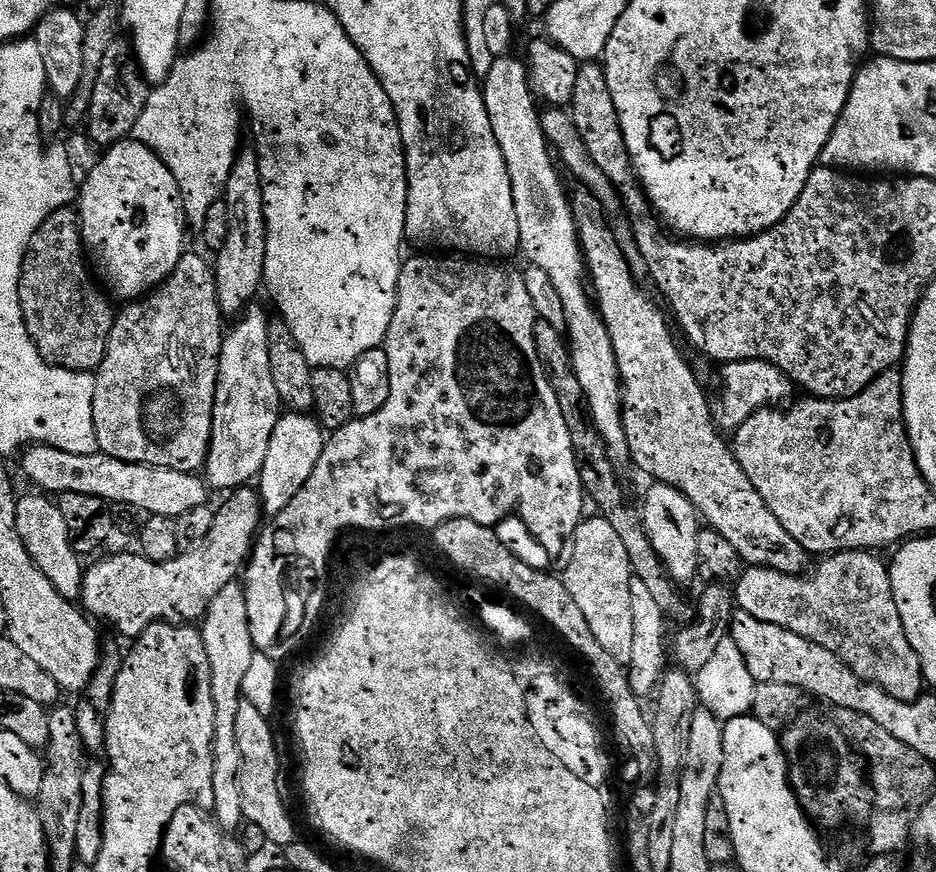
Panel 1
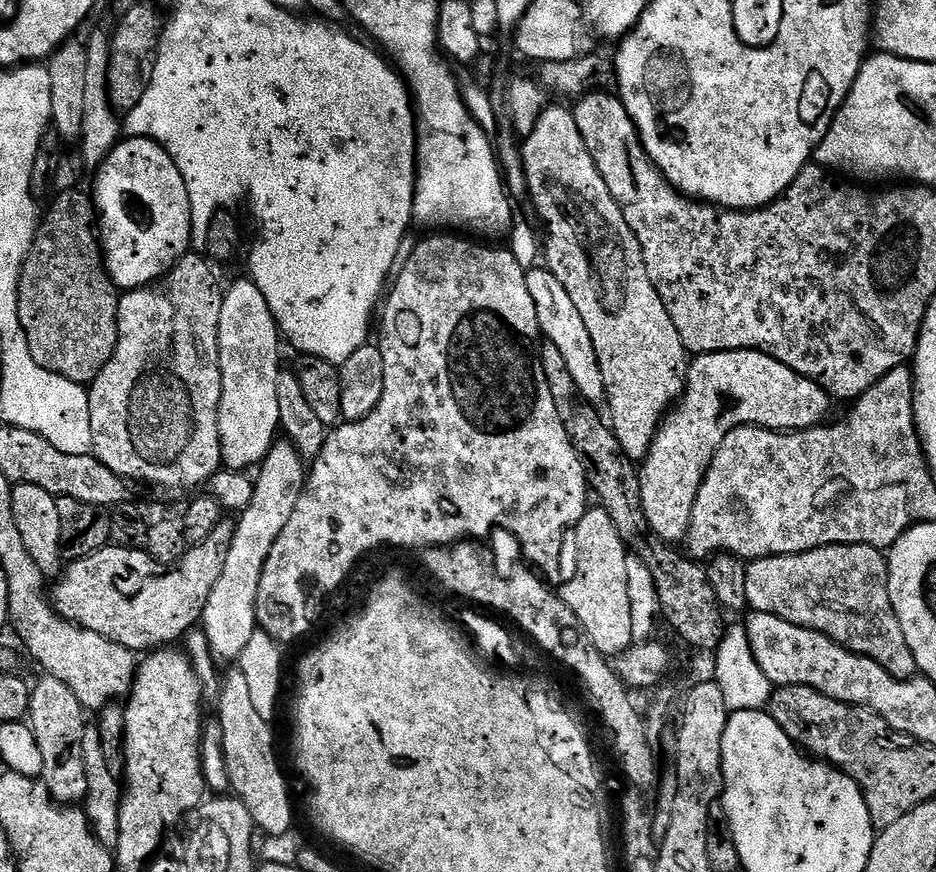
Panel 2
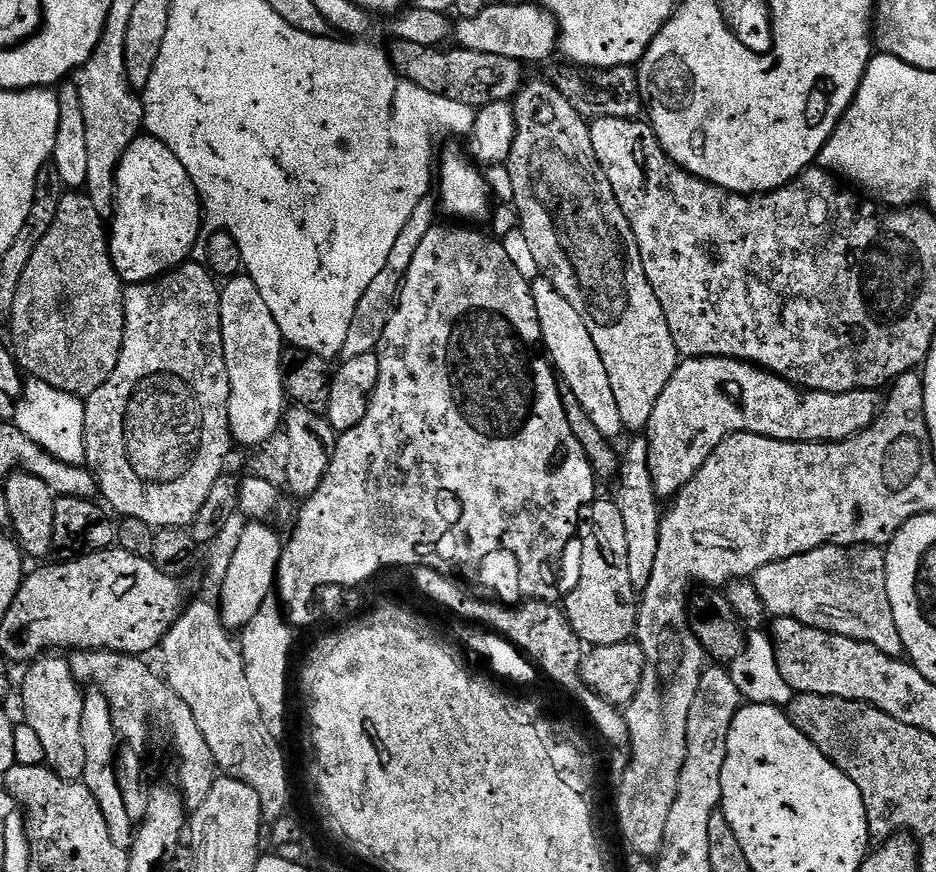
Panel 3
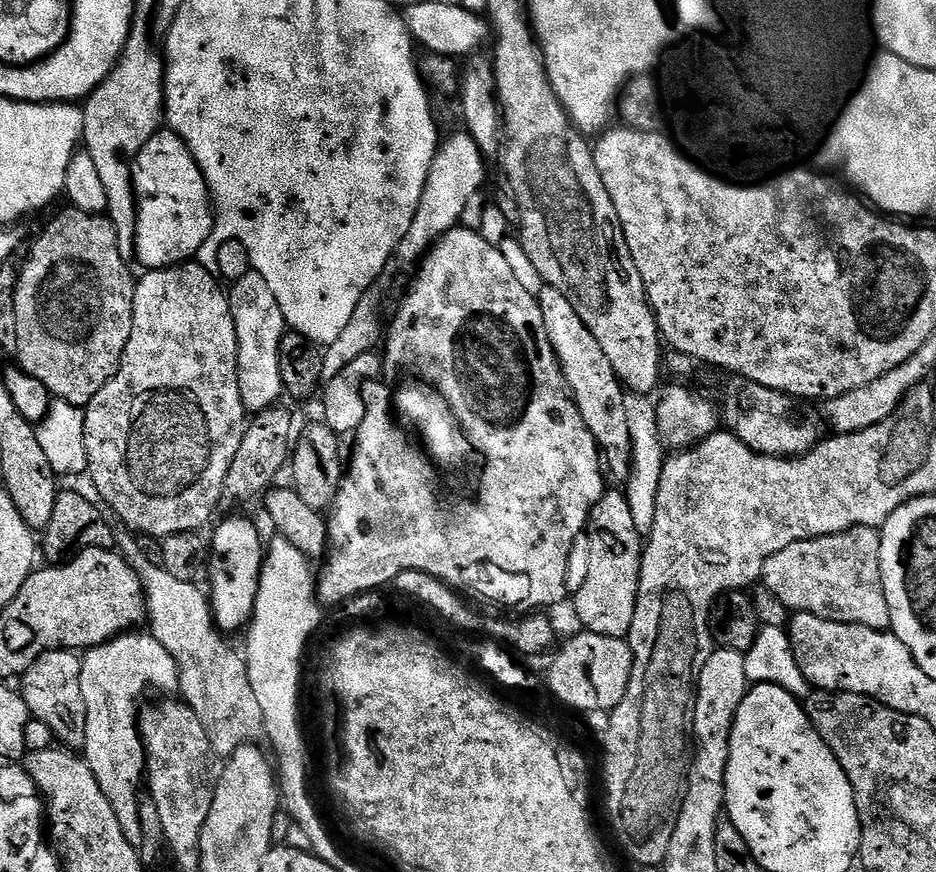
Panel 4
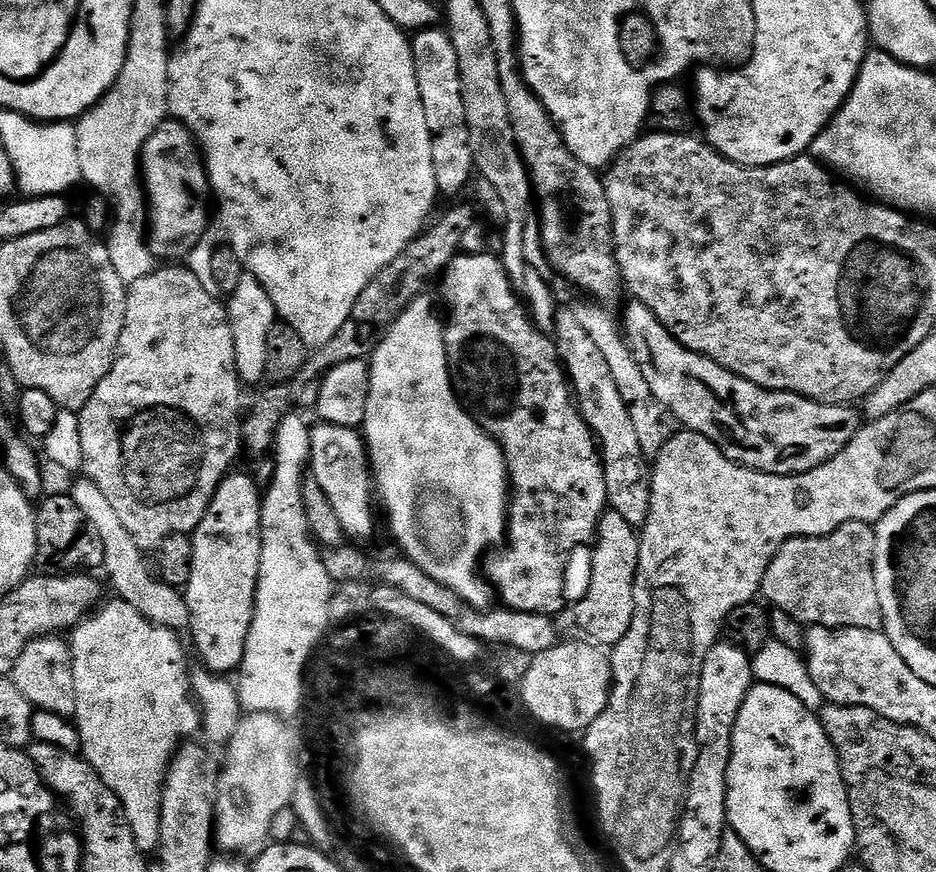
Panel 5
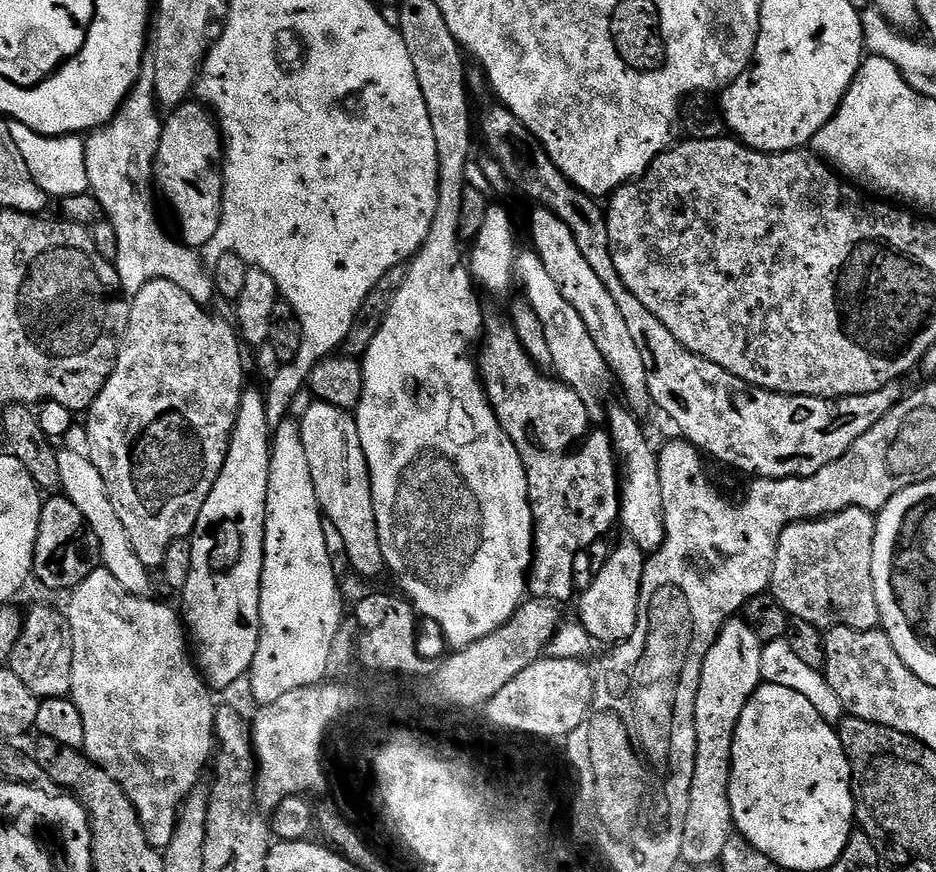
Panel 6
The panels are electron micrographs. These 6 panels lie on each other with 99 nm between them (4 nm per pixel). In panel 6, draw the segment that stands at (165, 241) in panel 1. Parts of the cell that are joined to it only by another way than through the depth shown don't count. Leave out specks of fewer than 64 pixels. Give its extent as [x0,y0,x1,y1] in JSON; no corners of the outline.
[154,102,224,250]

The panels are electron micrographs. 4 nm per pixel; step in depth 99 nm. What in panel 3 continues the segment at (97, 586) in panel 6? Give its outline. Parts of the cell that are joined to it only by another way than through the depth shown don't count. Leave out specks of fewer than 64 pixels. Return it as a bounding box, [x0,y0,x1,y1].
[82,690,136,850]

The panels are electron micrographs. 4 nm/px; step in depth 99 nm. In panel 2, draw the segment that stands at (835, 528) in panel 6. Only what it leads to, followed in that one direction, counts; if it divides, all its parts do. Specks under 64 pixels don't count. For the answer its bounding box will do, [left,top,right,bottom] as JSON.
[746,544,917,680]

